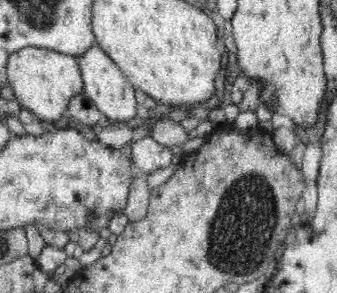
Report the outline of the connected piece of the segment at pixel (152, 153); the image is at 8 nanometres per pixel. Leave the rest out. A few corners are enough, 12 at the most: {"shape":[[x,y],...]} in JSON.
{"shape":[[152,136],[139,138],[129,152],[144,176],[168,167],[170,148]]}

